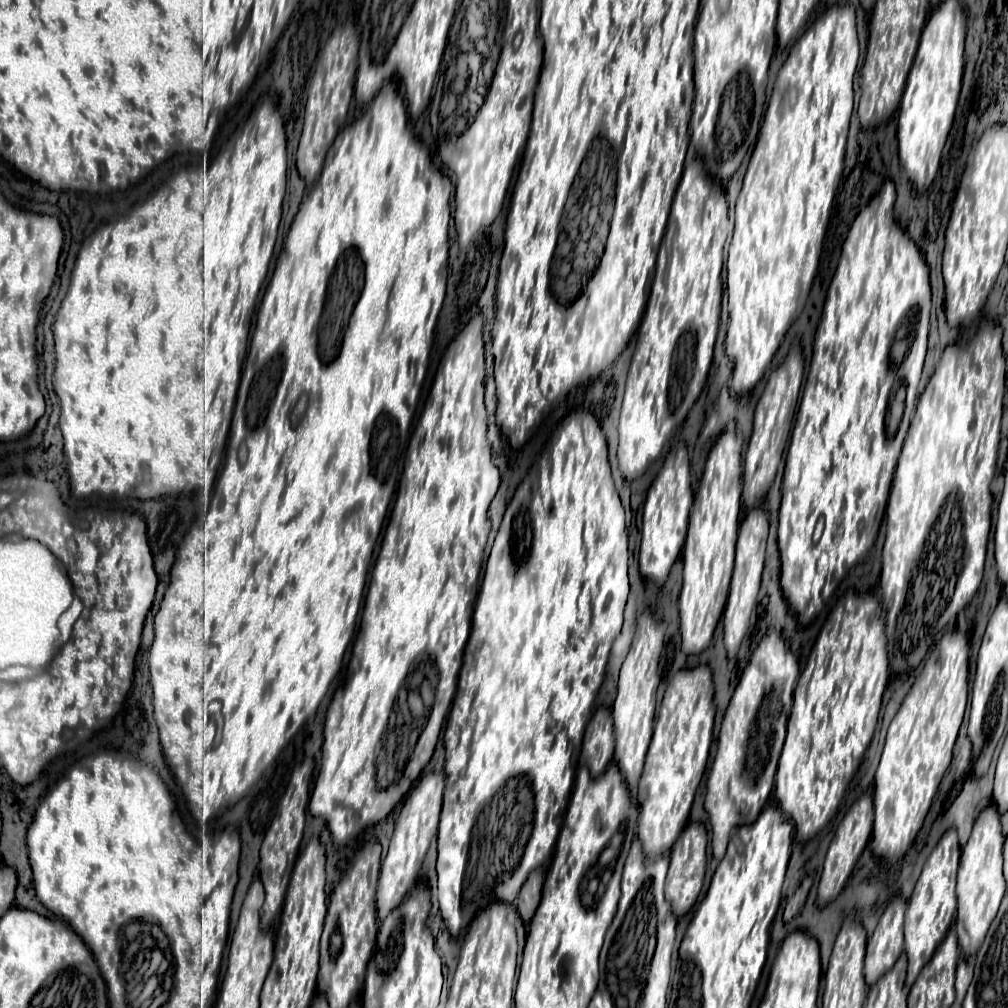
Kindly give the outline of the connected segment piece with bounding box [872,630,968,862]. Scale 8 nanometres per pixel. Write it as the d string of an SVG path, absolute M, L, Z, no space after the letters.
M960 630L946 632L930 650L926 664L890 722L884 752L874 776L874 840L872 850L890 862L900 860L914 842L932 804L938 784L950 766L952 748L968 700L968 638Z

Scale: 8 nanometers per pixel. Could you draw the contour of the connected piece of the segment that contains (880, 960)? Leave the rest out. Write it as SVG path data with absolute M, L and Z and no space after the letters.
M896 896L884 910L878 920L874 934L868 940L866 950L866 984L872 986L886 970L890 970L904 950L904 936L902 936L902 922L906 912L906 900Z

